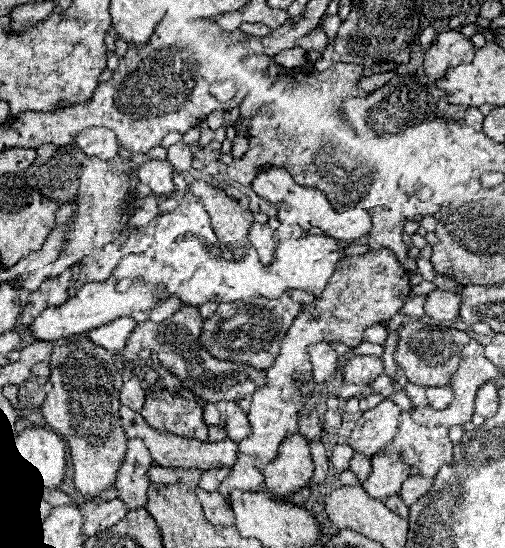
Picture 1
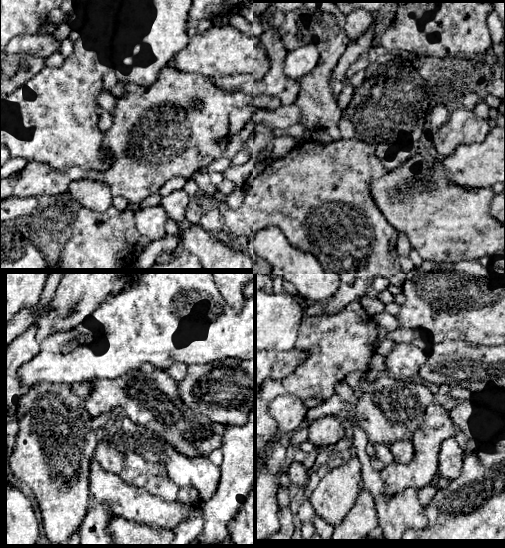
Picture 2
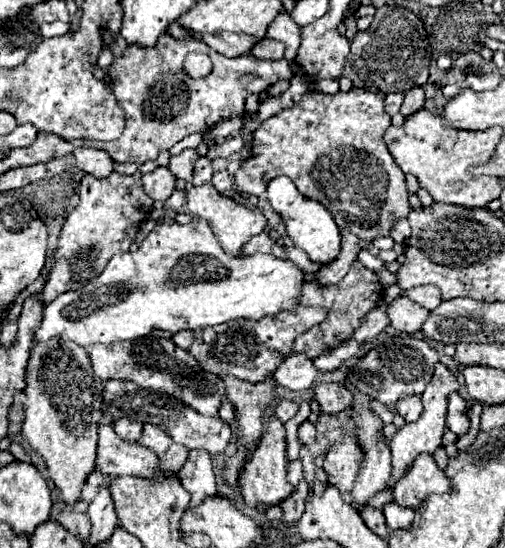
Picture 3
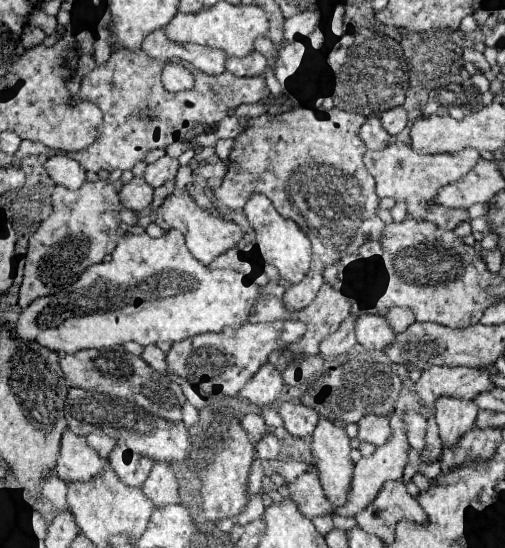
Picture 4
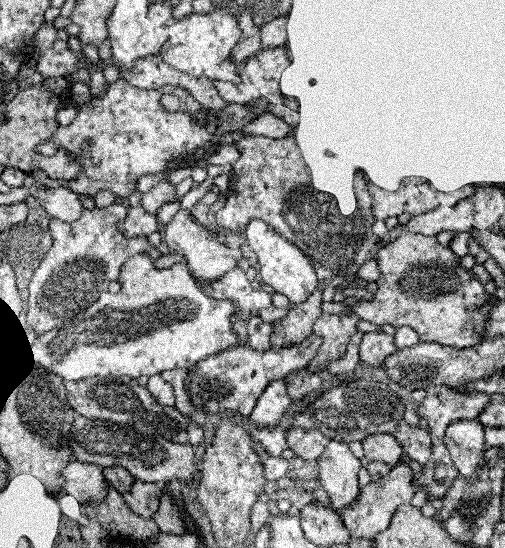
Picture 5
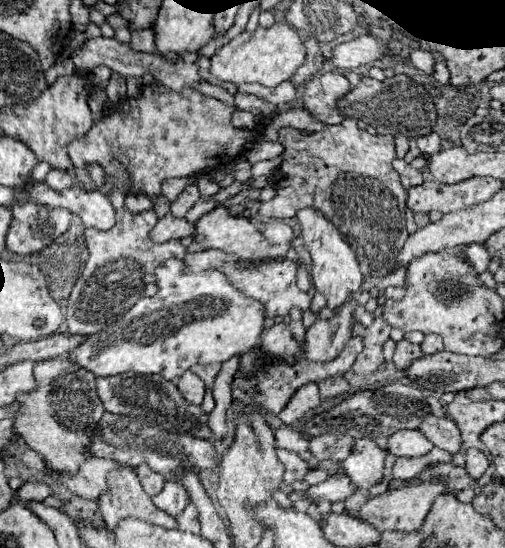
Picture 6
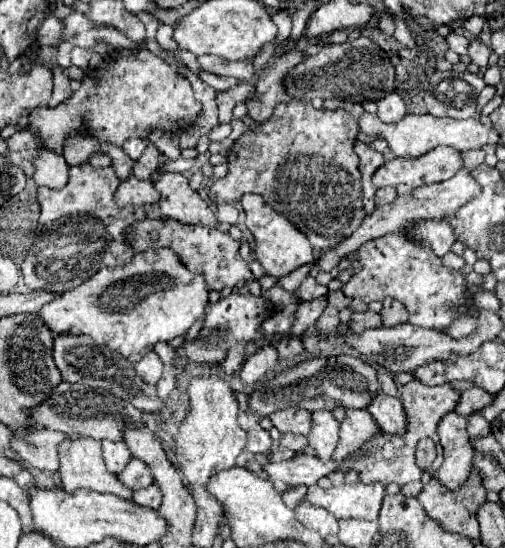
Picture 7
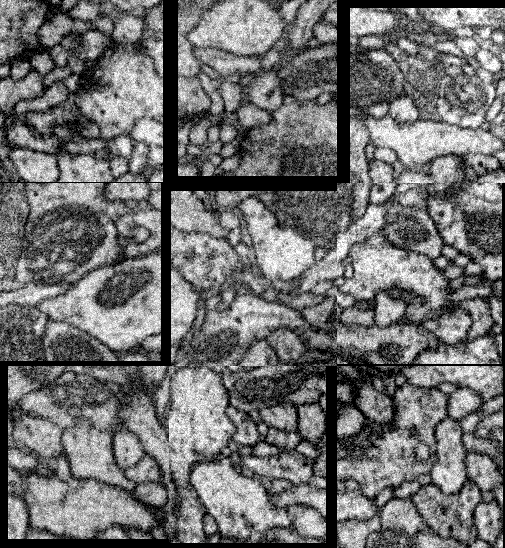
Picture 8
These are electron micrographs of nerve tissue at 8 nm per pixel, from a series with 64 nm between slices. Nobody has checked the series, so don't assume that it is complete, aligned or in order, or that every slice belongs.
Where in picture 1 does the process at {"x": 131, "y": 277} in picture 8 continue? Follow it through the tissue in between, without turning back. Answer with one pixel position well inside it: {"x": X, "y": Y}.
{"x": 204, "y": 256}

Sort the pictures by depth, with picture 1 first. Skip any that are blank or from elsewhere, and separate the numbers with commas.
1, 2, 3, 4, 5, 6, 7, 8

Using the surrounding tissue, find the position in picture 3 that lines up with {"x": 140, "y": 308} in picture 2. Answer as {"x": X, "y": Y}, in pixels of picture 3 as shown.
{"x": 145, "y": 271}

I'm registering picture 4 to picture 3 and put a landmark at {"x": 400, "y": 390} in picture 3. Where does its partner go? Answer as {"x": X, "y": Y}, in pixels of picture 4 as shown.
{"x": 369, "y": 411}

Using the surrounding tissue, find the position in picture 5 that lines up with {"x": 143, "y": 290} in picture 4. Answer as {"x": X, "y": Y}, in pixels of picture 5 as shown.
{"x": 148, "y": 319}

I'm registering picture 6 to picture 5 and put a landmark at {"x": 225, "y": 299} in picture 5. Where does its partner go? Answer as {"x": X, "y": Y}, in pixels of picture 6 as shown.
{"x": 269, "y": 298}

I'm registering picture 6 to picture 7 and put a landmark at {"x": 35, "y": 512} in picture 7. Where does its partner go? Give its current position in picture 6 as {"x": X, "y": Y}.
{"x": 74, "y": 536}

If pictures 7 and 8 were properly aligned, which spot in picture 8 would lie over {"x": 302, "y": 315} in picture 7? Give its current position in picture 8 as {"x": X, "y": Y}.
{"x": 305, "y": 322}

